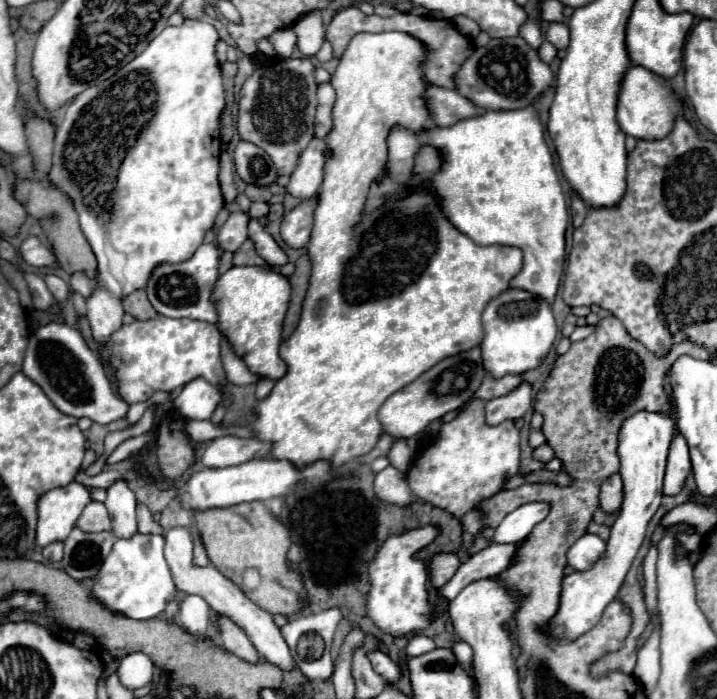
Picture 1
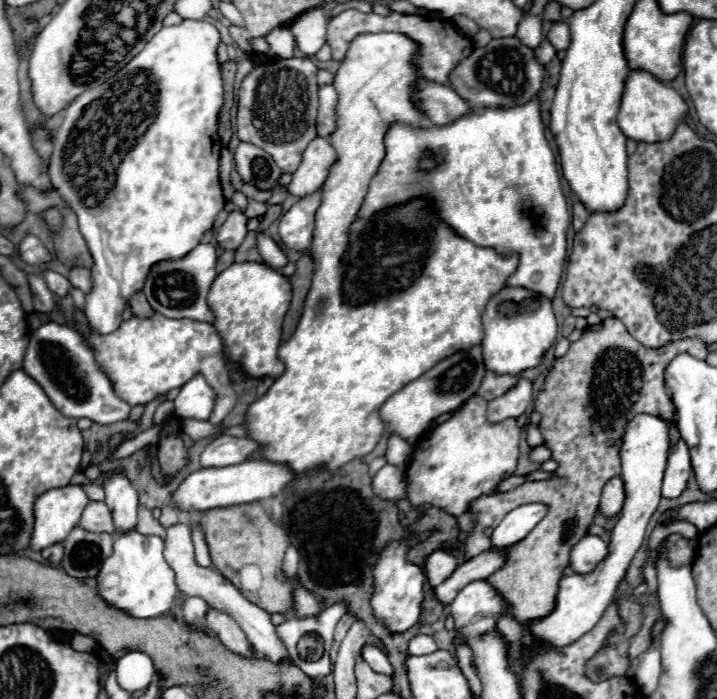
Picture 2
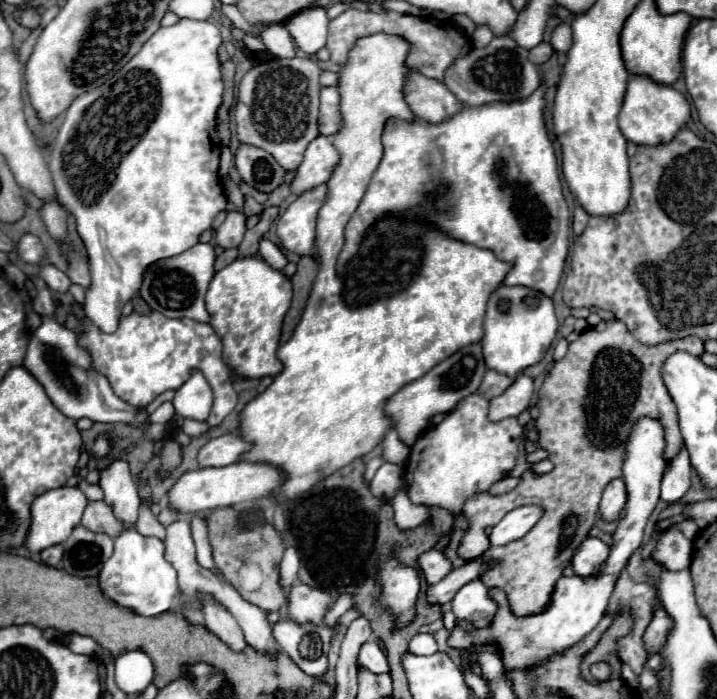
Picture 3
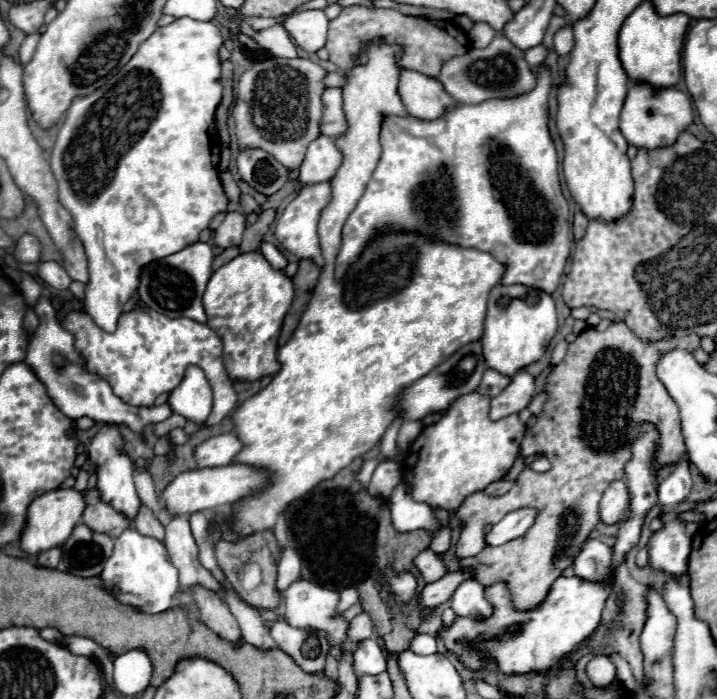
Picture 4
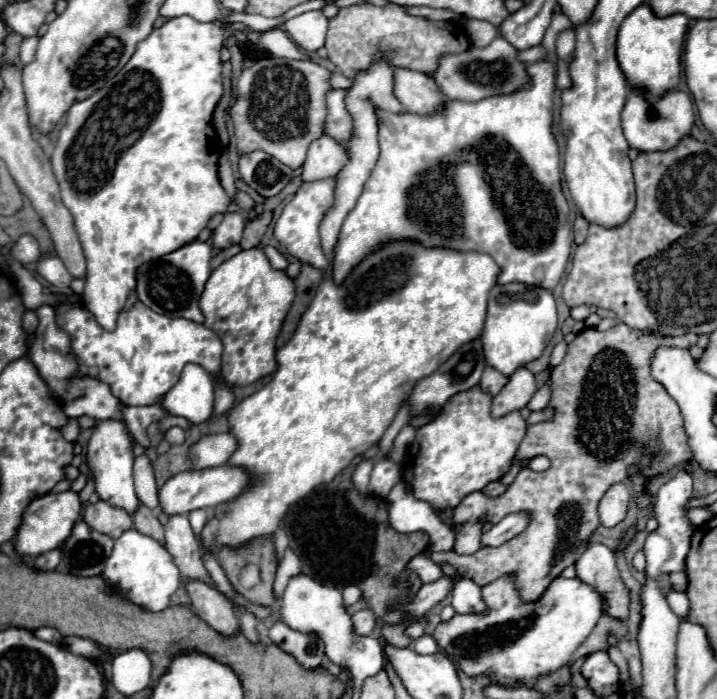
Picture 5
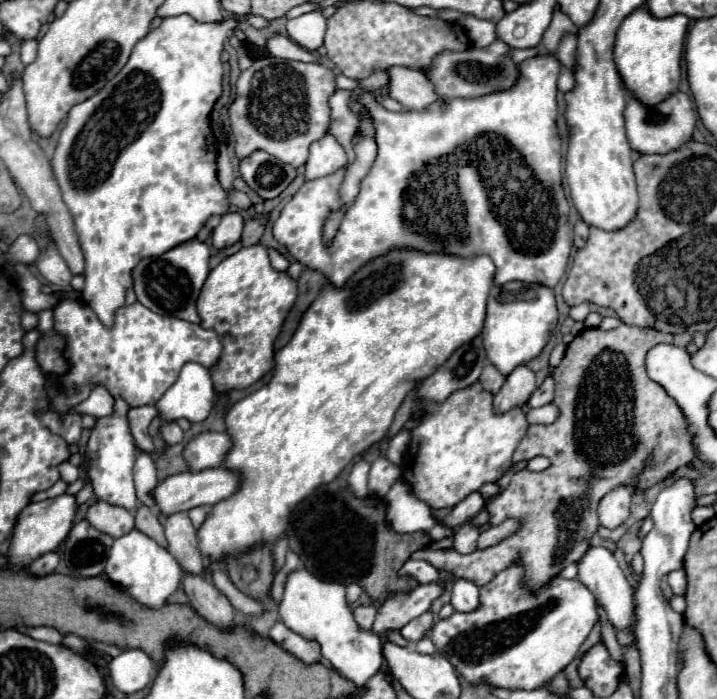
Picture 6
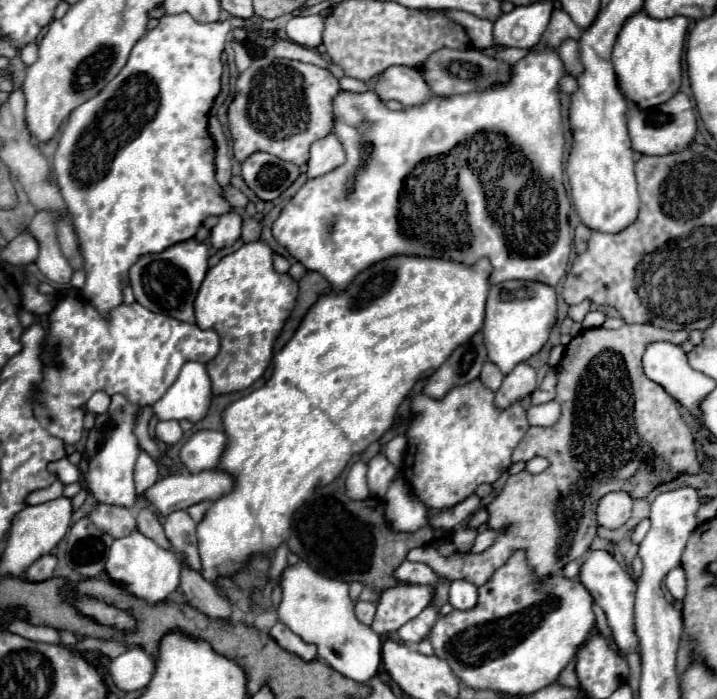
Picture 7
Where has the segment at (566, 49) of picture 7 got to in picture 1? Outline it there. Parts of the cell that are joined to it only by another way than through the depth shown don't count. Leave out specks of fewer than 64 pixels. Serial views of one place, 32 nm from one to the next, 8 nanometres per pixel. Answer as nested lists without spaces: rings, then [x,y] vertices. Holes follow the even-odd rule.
[[[554,22],[550,24],[548,32],[546,32],[546,40],[552,42],[558,50],[566,48],[570,42],[570,34],[568,34],[568,26],[564,22]]]

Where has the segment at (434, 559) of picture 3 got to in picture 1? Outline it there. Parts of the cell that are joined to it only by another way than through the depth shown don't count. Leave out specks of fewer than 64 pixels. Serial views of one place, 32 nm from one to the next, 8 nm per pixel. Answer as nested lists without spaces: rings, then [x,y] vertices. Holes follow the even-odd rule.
[[[446,552],[434,554],[434,558],[430,560],[430,566],[428,566],[428,570],[430,570],[430,582],[436,588],[440,588],[442,584],[446,584],[454,576],[454,572],[456,572],[458,566],[460,566],[460,562],[458,562],[456,554],[446,554]]]

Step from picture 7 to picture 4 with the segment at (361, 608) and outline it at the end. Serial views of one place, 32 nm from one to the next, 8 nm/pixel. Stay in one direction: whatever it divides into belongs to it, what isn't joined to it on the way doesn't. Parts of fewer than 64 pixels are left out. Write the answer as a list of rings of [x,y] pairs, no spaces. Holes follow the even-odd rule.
[[[360,612],[360,614],[354,616],[352,622],[350,622],[346,652],[352,652],[352,648],[358,644],[358,640],[370,638],[370,636],[374,636],[374,624],[372,624],[372,618],[370,618],[368,612]]]

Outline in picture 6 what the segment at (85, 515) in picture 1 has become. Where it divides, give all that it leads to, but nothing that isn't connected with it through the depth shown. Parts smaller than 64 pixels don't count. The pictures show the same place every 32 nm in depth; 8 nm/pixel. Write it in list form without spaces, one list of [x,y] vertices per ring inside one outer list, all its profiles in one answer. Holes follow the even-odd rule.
[[[108,502],[92,504],[88,508],[86,520],[94,528],[100,528],[100,532],[104,532],[112,538],[120,538],[120,536],[128,534],[130,530],[134,530],[134,514],[126,508],[112,506]]]

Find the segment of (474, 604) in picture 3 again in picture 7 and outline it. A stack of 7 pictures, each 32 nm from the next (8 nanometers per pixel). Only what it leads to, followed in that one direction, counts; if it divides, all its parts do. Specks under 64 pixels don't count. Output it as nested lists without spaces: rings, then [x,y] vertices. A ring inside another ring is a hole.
[[[454,580],[450,584],[450,604],[458,610],[468,610],[476,604],[478,588],[466,580]]]

